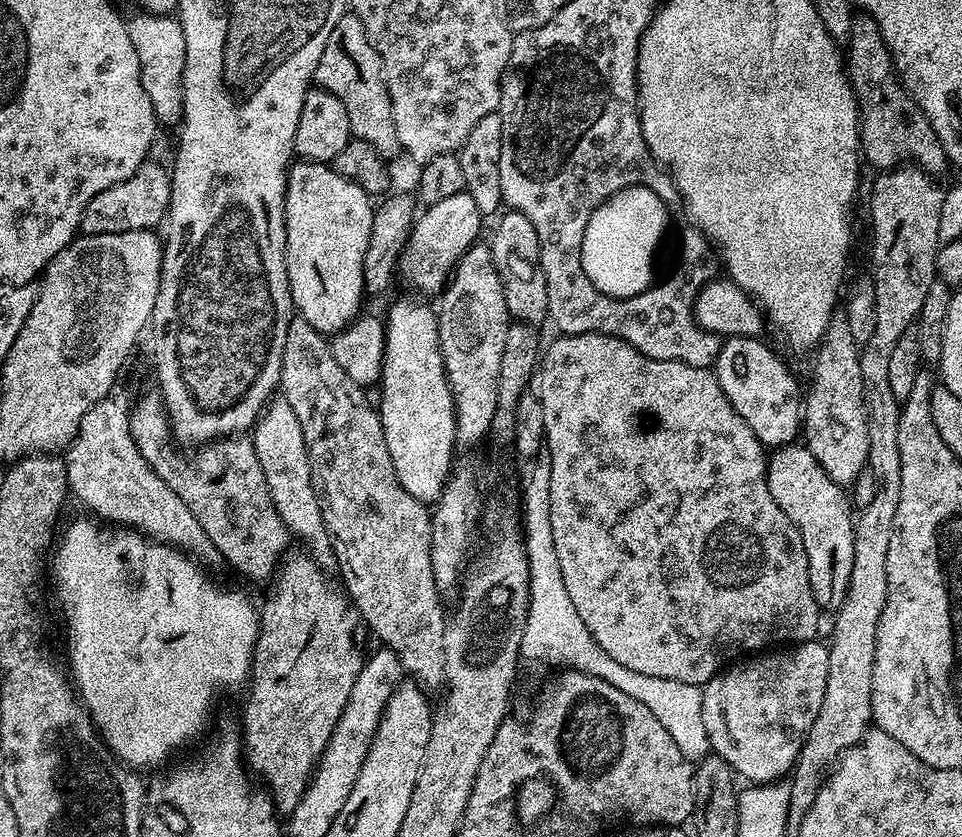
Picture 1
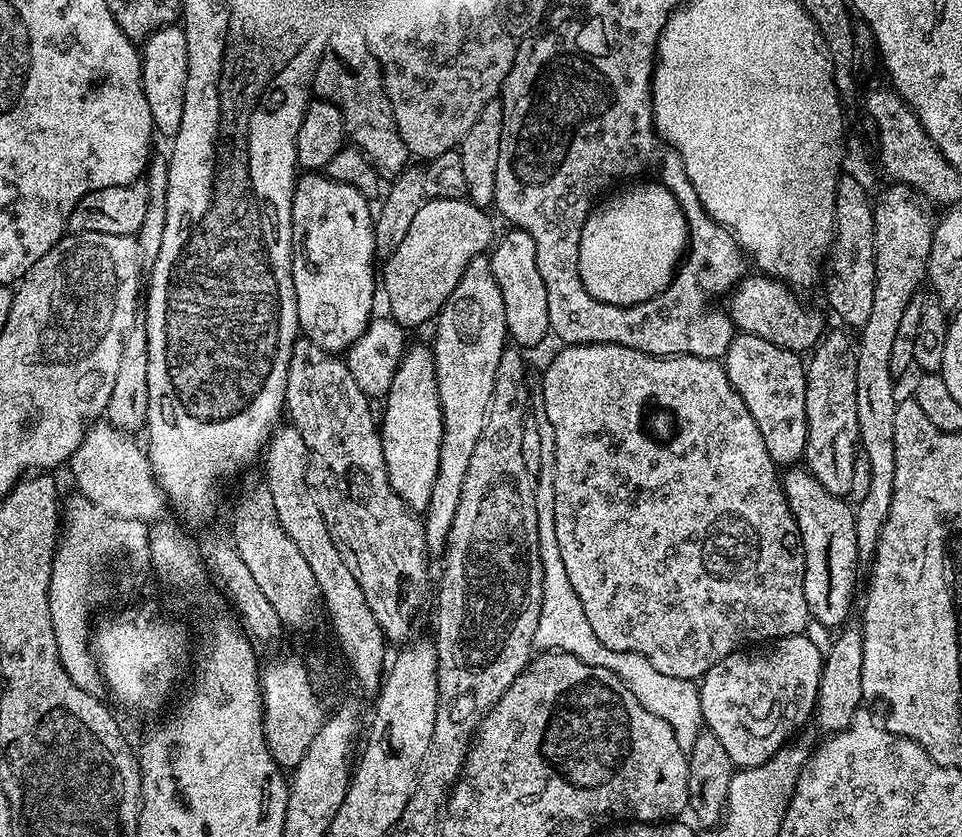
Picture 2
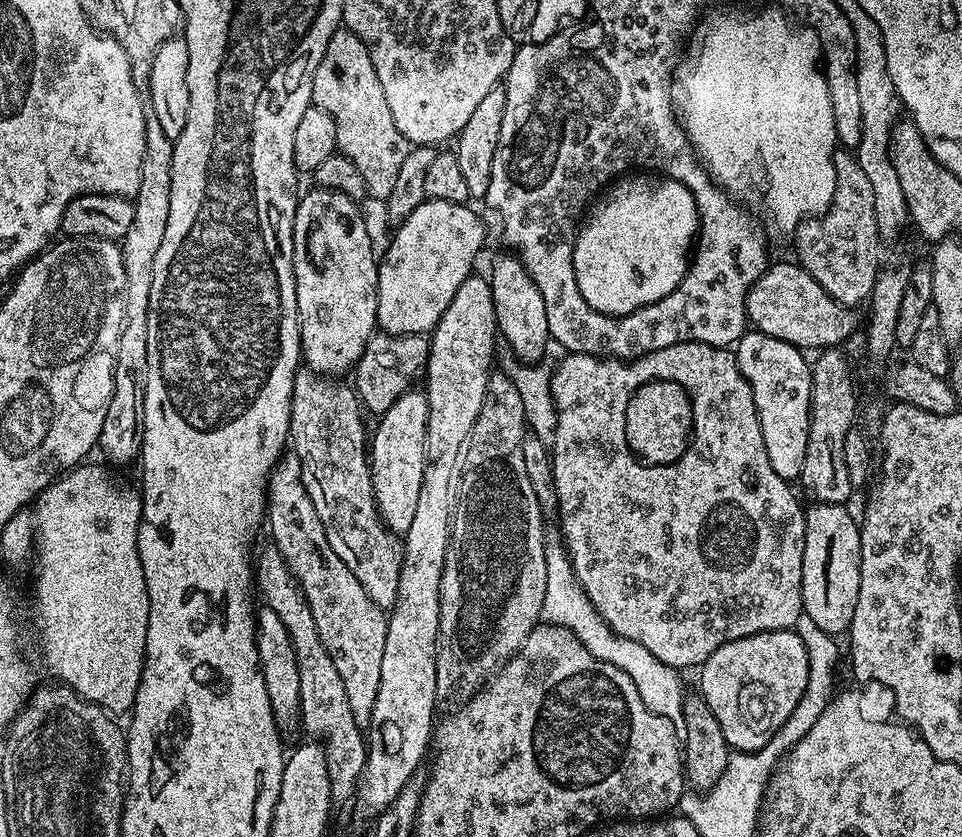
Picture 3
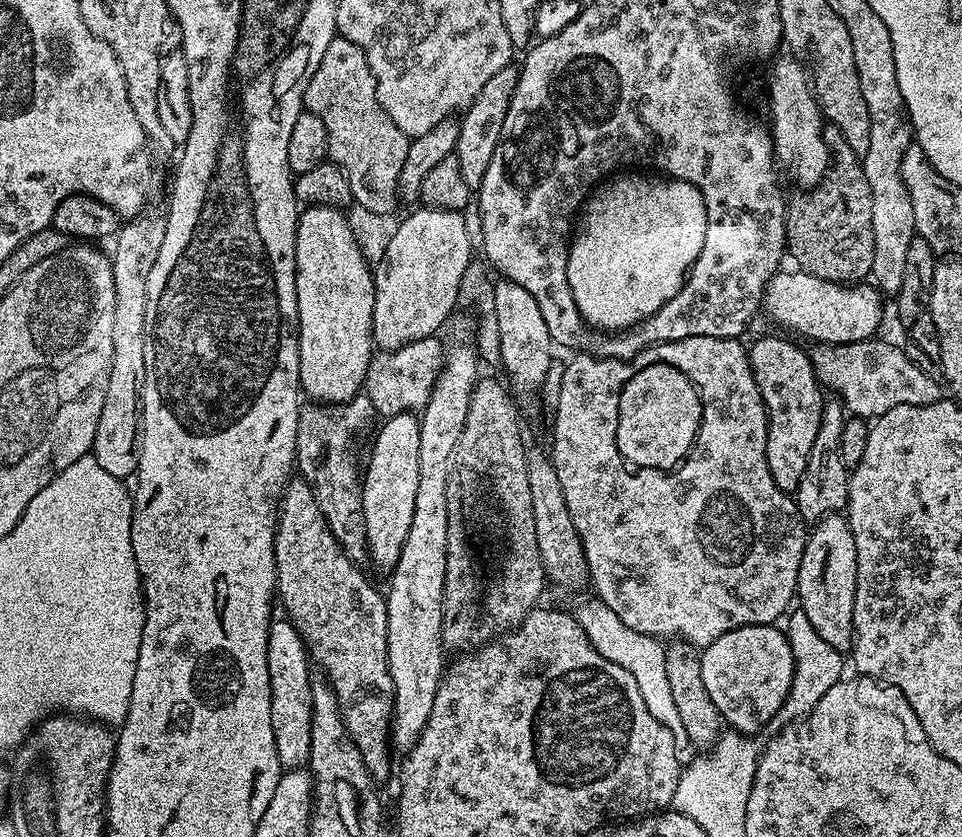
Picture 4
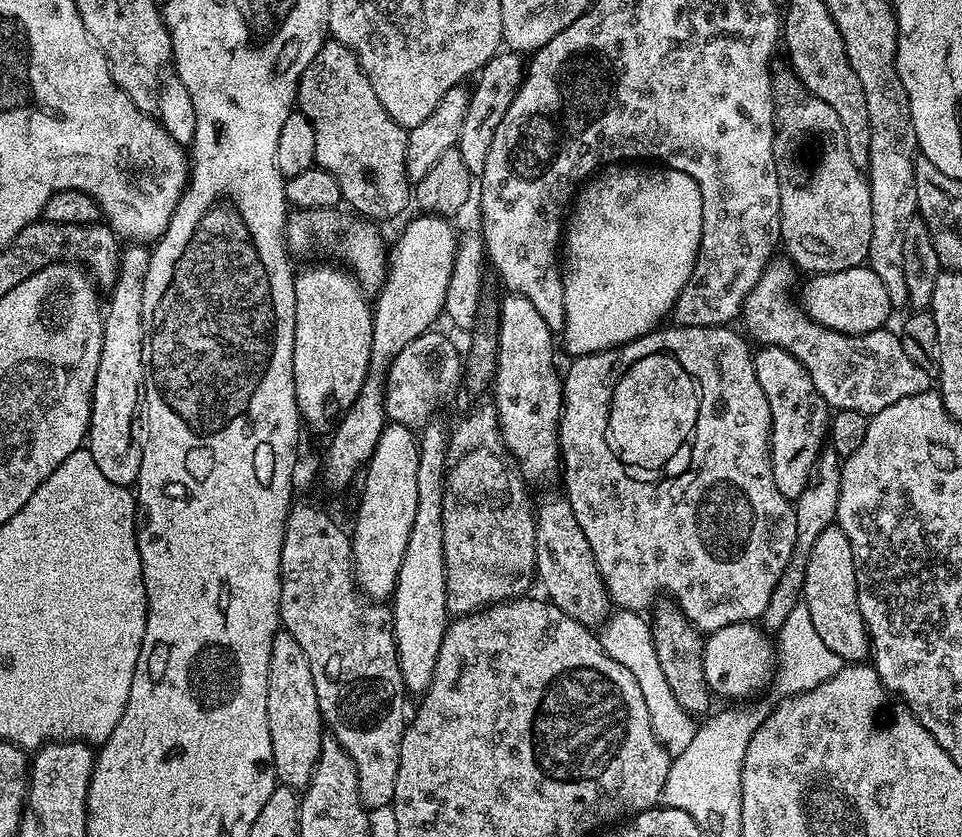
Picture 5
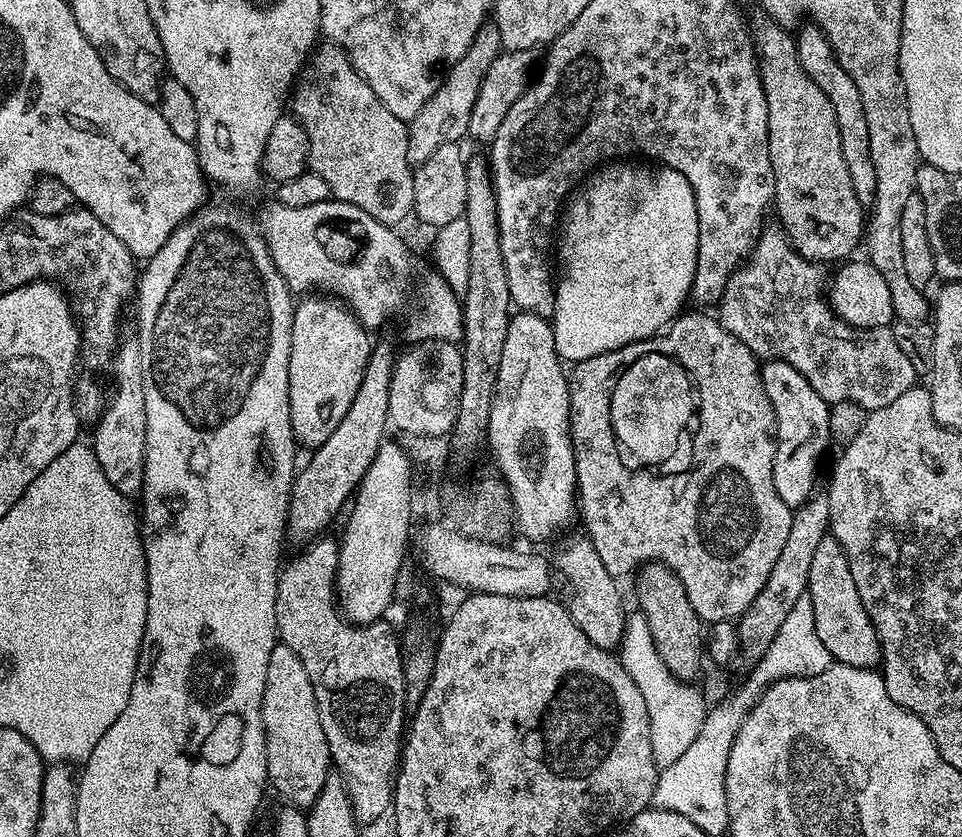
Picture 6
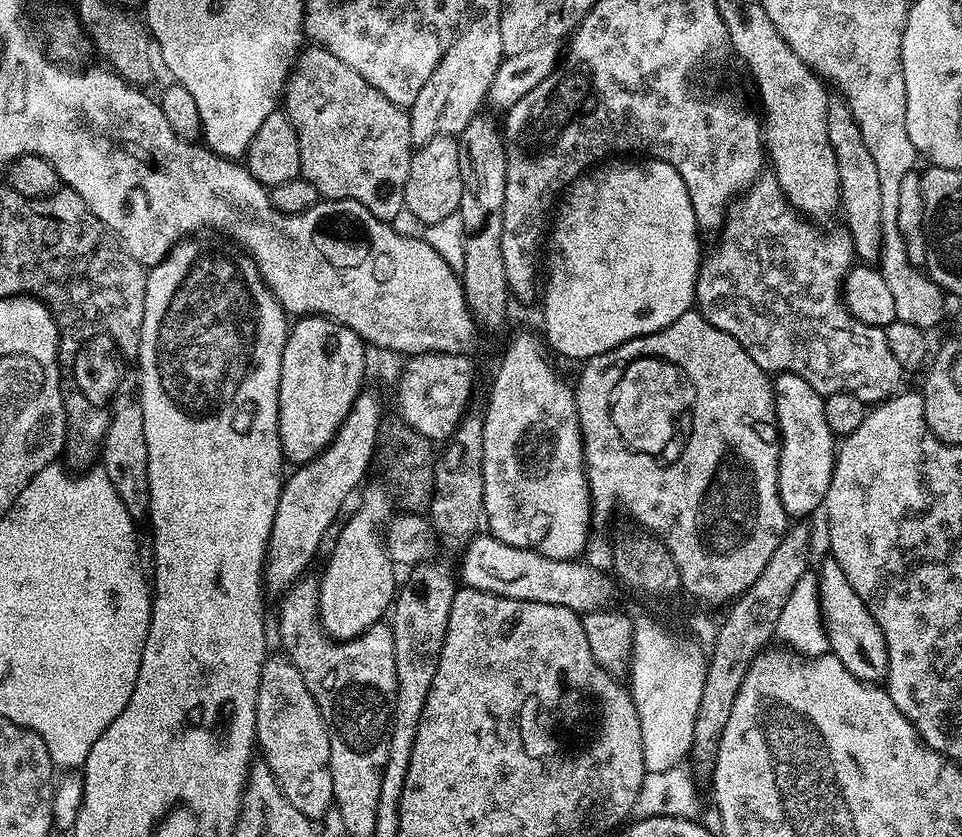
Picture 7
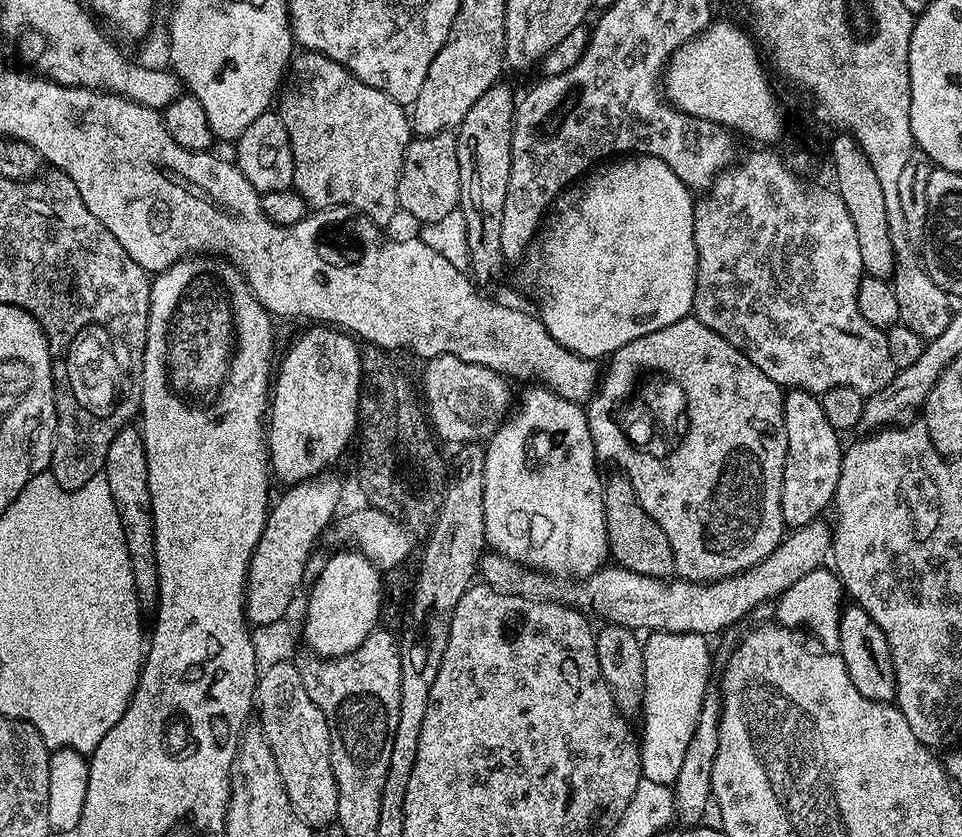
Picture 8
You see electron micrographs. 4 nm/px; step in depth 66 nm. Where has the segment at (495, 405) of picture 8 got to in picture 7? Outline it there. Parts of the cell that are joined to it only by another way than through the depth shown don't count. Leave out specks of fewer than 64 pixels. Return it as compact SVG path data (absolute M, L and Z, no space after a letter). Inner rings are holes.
M450 352L440 357L425 356L412 367L403 366L396 400L400 403L399 415L414 431L423 430L430 436L456 431L469 411L468 399L472 396L472 364L468 359L467 355Z

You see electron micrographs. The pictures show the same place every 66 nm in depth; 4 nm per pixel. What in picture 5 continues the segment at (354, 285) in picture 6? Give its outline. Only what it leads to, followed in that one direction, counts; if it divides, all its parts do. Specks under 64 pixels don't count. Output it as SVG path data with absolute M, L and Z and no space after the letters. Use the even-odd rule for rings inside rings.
M296 210L288 217L286 243L289 253L296 255L297 252L300 256L314 251L316 244L324 252L333 252L338 259L349 264L347 267L365 293L375 294L384 285L384 273L388 267L386 244L384 248L384 240L376 228L379 227L375 223L344 210Z

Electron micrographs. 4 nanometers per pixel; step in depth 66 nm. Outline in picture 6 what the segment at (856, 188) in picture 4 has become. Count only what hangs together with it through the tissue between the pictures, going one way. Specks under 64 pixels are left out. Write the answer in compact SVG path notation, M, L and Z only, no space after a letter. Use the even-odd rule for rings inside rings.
M756 10L750 16L750 31L766 94L770 166L776 191L774 212L780 215L779 227L802 258L813 262L847 261L859 244L861 247L866 210L854 194L850 170L846 170L846 158L842 158L834 106L814 86L810 74L802 70L796 37L789 29L771 20L763 10Z

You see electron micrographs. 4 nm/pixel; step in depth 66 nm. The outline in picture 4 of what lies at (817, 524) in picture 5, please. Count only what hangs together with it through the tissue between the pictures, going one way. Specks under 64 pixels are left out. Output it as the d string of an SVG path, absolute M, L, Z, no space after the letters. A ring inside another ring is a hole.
M836 398L827 399L824 403L822 422L819 424L809 461L803 470L802 480L794 493L796 509L805 523L815 524L824 517L839 513L847 507L850 475L849 469L842 462L840 437L846 419L846 410Z

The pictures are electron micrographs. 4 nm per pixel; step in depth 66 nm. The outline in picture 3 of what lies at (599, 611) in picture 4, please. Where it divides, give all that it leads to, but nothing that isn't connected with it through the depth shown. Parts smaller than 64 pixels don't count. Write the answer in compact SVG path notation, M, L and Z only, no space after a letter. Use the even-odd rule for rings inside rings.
M545 535L544 549L546 550L546 598L544 599L543 619L549 624L557 624L566 630L570 630L602 662L610 662L618 666L634 682L634 690L638 690L638 698L647 706L649 712L666 718L677 730L683 729L684 715L682 706L686 689L680 681L681 673L675 668L666 666L646 650L646 646L638 646L630 638L622 638L598 614L594 602L582 590L582 586L572 574L572 559L568 556L568 550L564 547L563 539L557 535Z

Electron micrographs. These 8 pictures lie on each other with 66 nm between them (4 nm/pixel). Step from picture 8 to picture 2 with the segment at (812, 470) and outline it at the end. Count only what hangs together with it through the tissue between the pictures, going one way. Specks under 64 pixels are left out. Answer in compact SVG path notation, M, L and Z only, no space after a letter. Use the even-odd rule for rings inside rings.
M737 331L722 363L754 422L758 422L772 461L778 466L795 465L803 457L807 442L805 361L789 348L766 342L758 334Z

